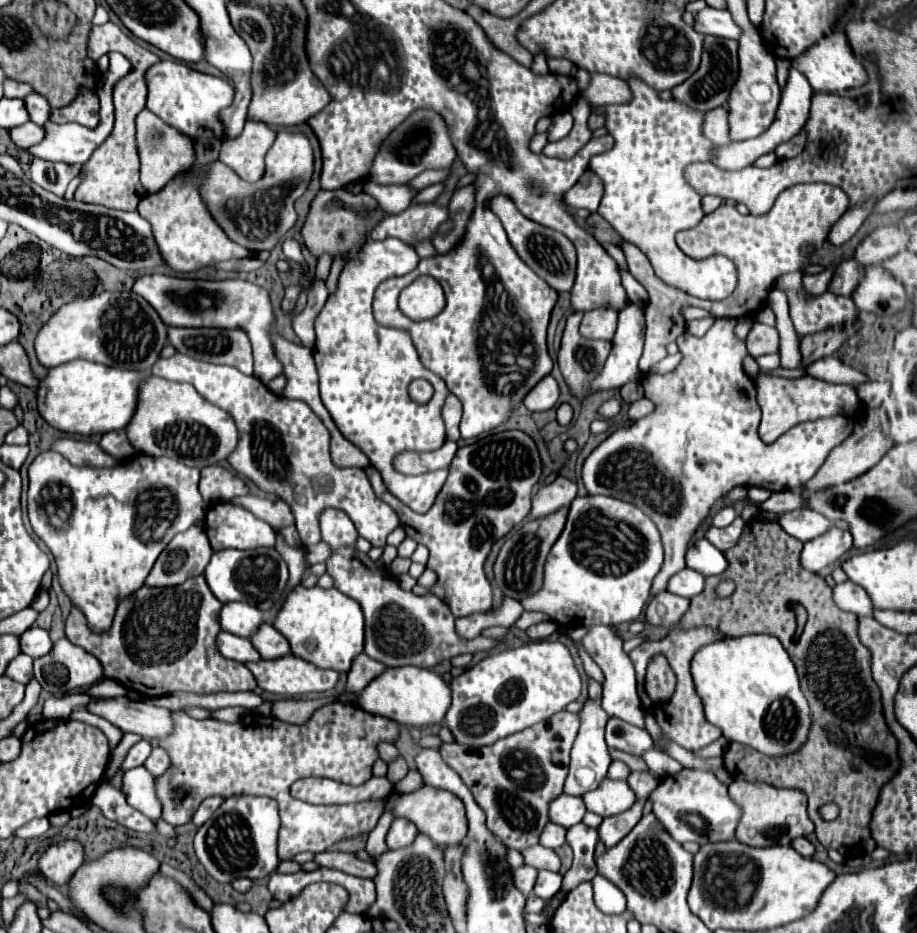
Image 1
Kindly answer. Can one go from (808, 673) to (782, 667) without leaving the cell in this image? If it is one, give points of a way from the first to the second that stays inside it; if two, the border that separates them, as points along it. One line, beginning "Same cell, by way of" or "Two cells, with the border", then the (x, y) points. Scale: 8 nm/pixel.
Two cells, with the border (761, 634), (776, 636), (781, 641), (783, 648), (785, 648), (795, 665), (801, 690), (809, 703), (812, 713)

